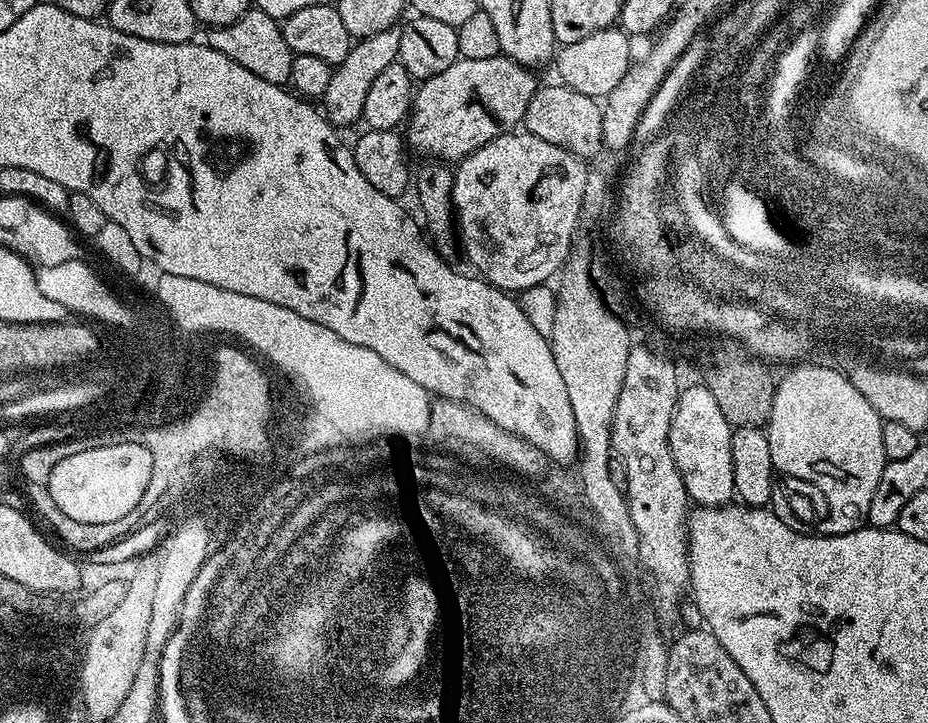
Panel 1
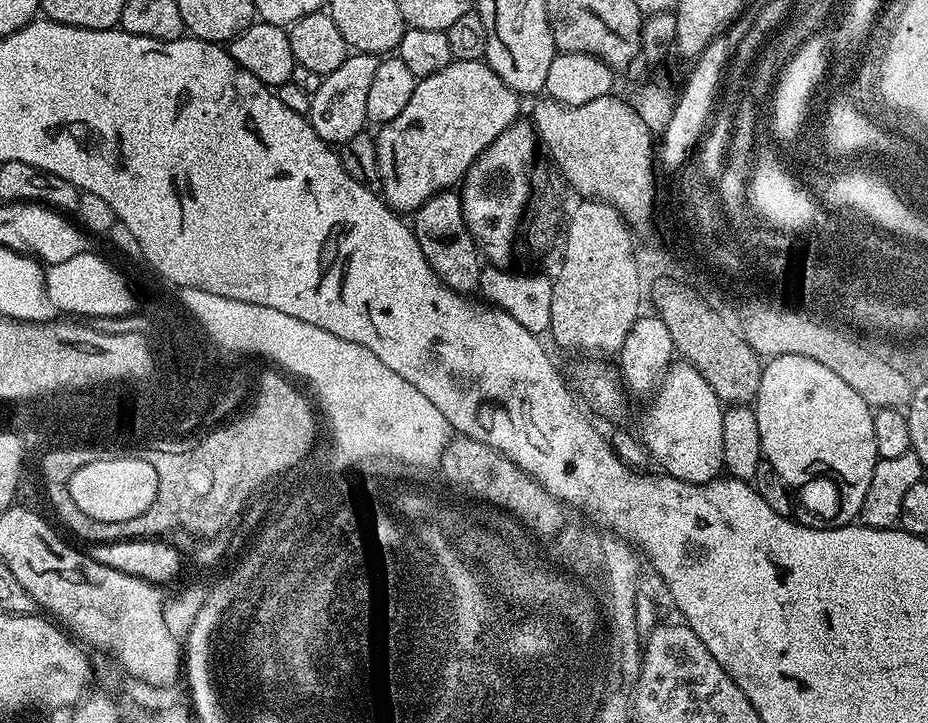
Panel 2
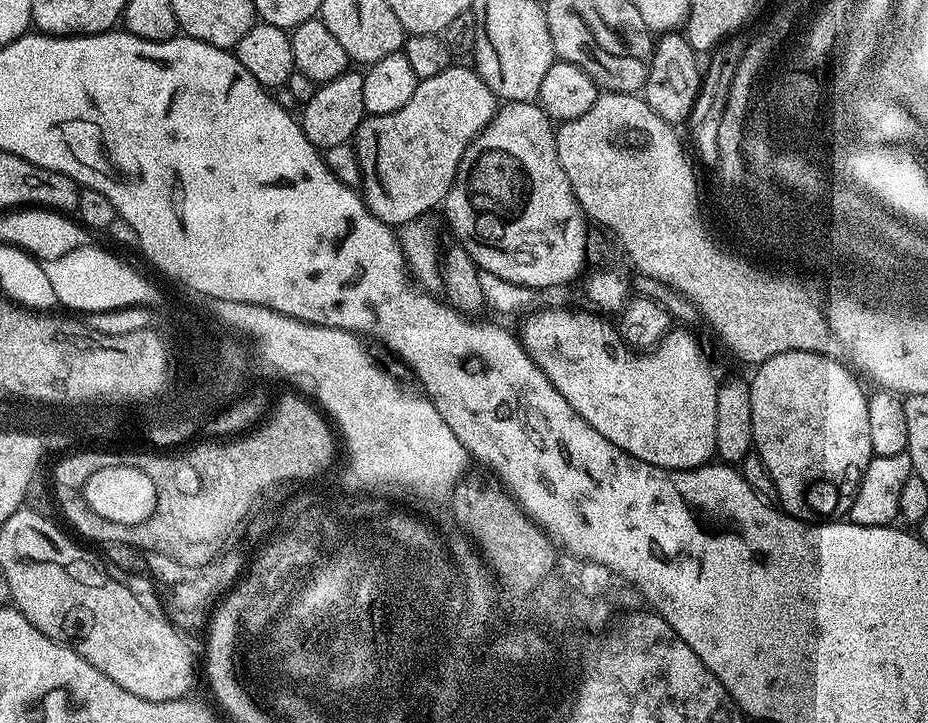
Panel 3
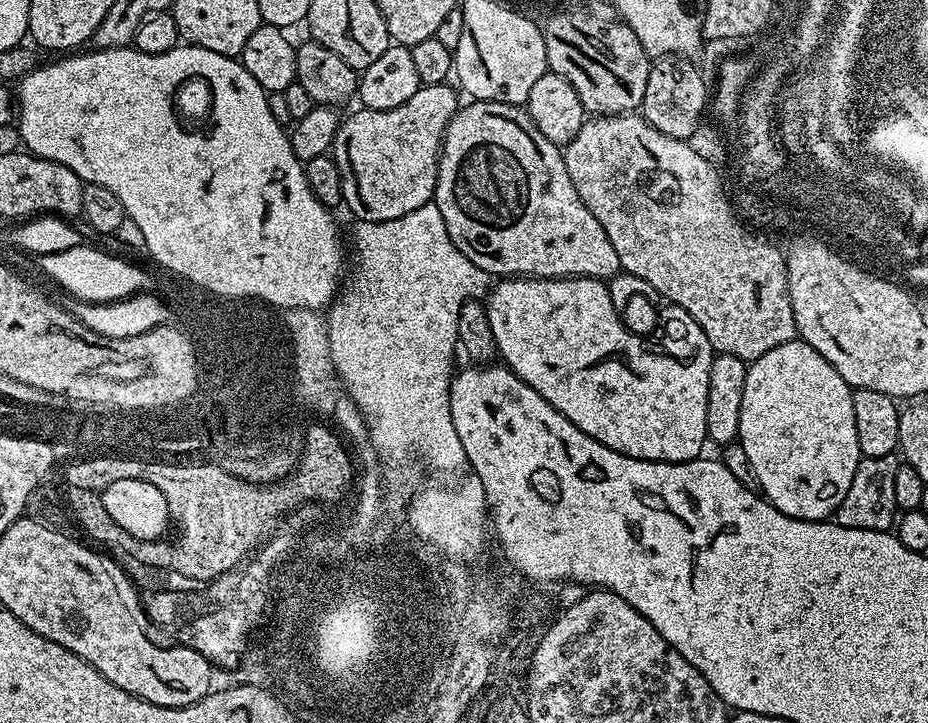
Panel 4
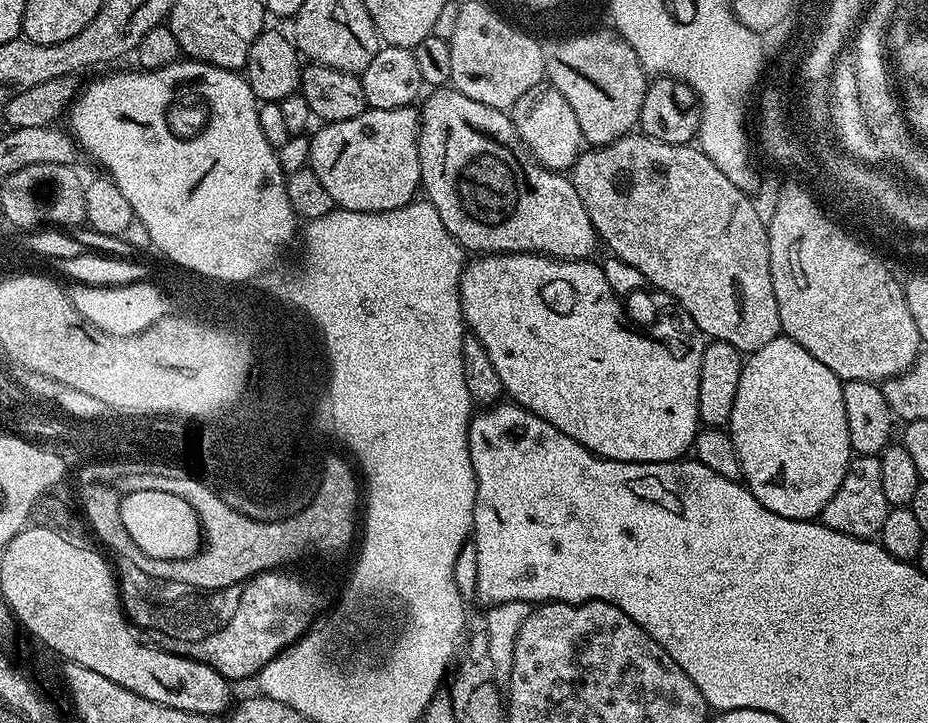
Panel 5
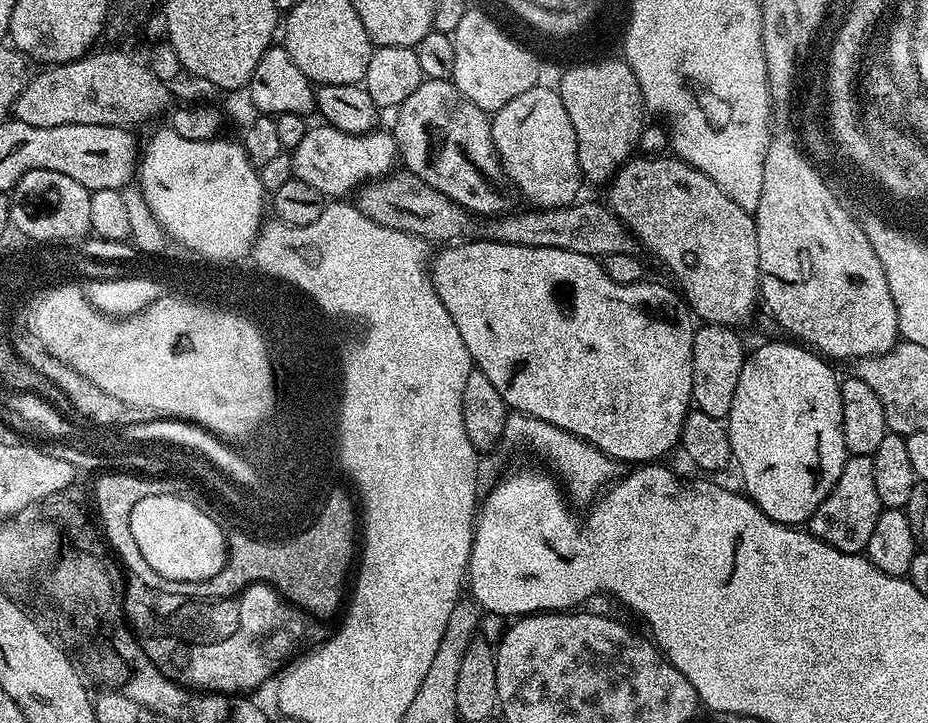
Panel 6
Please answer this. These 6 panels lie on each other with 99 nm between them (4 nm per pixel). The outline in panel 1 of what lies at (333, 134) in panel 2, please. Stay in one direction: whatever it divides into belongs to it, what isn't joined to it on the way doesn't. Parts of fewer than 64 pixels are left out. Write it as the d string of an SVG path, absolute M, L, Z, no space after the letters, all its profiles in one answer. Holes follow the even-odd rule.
M399 27L387 28L378 34L370 34L357 39L353 43L350 54L346 54L346 58L342 58L342 62L333 67L330 86L326 86L326 94L322 98L322 105L324 104L322 112L326 119L333 126L359 121L364 115L366 93L370 90L374 78L378 78L378 74L382 74L382 70L386 70L386 66L397 63L399 54Z

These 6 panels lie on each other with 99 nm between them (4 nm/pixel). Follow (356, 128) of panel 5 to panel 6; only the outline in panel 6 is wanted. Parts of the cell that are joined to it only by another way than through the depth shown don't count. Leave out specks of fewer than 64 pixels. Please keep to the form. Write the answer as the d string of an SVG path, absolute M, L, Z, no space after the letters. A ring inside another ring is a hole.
M318 124L309 127L298 146L291 149L290 158L292 175L295 179L306 182L326 198L342 198L345 197L342 195L350 190L355 191L365 183L387 177L395 169L394 164L398 162L398 153L395 135L389 131L388 133L382 131L382 128L364 132L362 135L350 135L332 125Z

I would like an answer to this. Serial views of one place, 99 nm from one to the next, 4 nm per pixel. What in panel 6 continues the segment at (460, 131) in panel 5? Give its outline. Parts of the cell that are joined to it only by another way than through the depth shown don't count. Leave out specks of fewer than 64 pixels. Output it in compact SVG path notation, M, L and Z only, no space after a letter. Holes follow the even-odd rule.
M425 79L395 109L394 116L396 150L407 171L434 186L438 194L444 194L473 217L495 218L509 211L509 189L492 141L489 113L474 106L451 80Z

